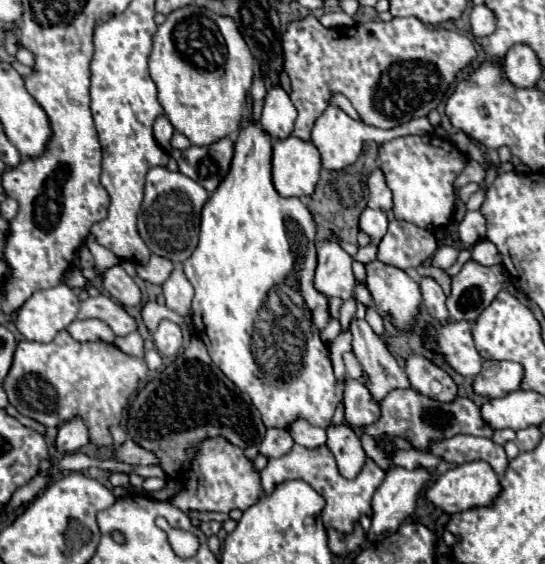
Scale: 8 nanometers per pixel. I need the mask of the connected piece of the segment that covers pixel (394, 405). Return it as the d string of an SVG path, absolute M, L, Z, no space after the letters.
M394 389L392 393L388 393L382 399L380 407L382 407L380 421L366 427L366 433L376 437L378 443L380 443L380 435L386 433L388 437L404 437L410 441L410 445L414 449L426 451L426 447L434 439L454 437L460 433L462 435L478 435L478 437L494 435L494 429L488 427L488 423L484 423L482 415L480 415L480 407L474 401L464 399L464 397L458 397L452 403L440 403L440 401L420 395L414 389Z

